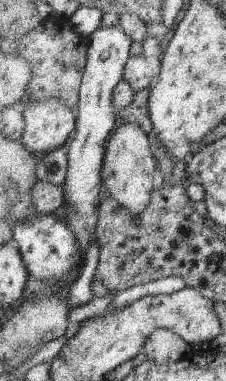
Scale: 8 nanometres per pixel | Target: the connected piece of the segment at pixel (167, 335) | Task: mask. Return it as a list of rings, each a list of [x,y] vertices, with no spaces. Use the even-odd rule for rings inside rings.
[[[159,329],[146,342],[145,352],[149,360],[164,363],[176,363],[192,354],[189,344],[180,334],[169,329]]]

